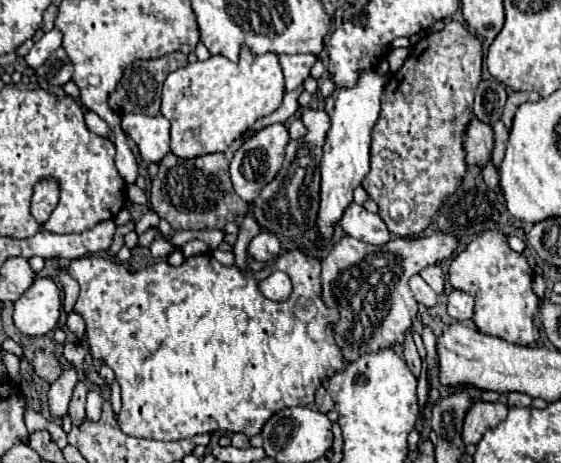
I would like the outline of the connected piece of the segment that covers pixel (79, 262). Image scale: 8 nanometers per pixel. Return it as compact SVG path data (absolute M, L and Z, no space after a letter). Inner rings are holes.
M285 251L261 271L243 271L237 265L225 267L205 253L185 259L179 267L159 261L143 271L129 273L123 265L92 255L75 259L67 273L81 287L75 311L85 319L91 355L107 363L121 385L123 409L119 425L127 435L179 441L197 433L229 431L251 437L283 407L311 405L323 379L347 367L343 351L333 337L339 311L323 303L321 261L317 257ZM271 271L289 275L293 293L287 301L271 301L259 291L259 281L269 277Z

